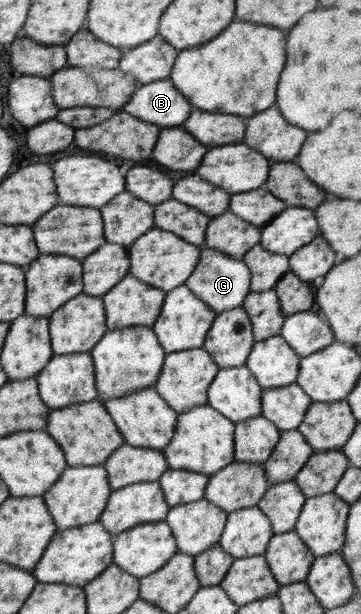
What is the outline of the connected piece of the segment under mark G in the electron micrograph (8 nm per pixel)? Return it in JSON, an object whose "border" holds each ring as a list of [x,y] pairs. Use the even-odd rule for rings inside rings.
{"border":[[[203,247],[197,269],[188,279],[186,286],[219,314],[243,307],[245,299],[252,292],[252,278],[252,270],[244,261],[227,257],[225,253],[221,253],[217,249]]]}

